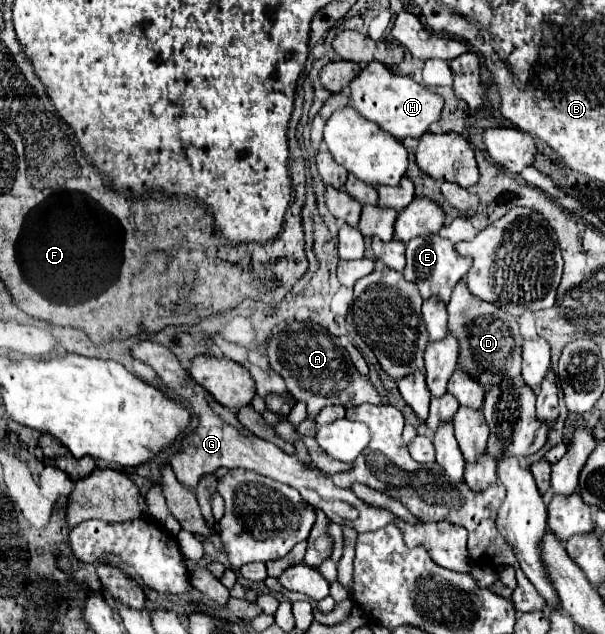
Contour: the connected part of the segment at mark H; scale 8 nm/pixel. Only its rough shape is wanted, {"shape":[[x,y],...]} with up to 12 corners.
{"shape":[[381,63],[349,85],[351,107],[397,141],[439,121],[443,97]]}

